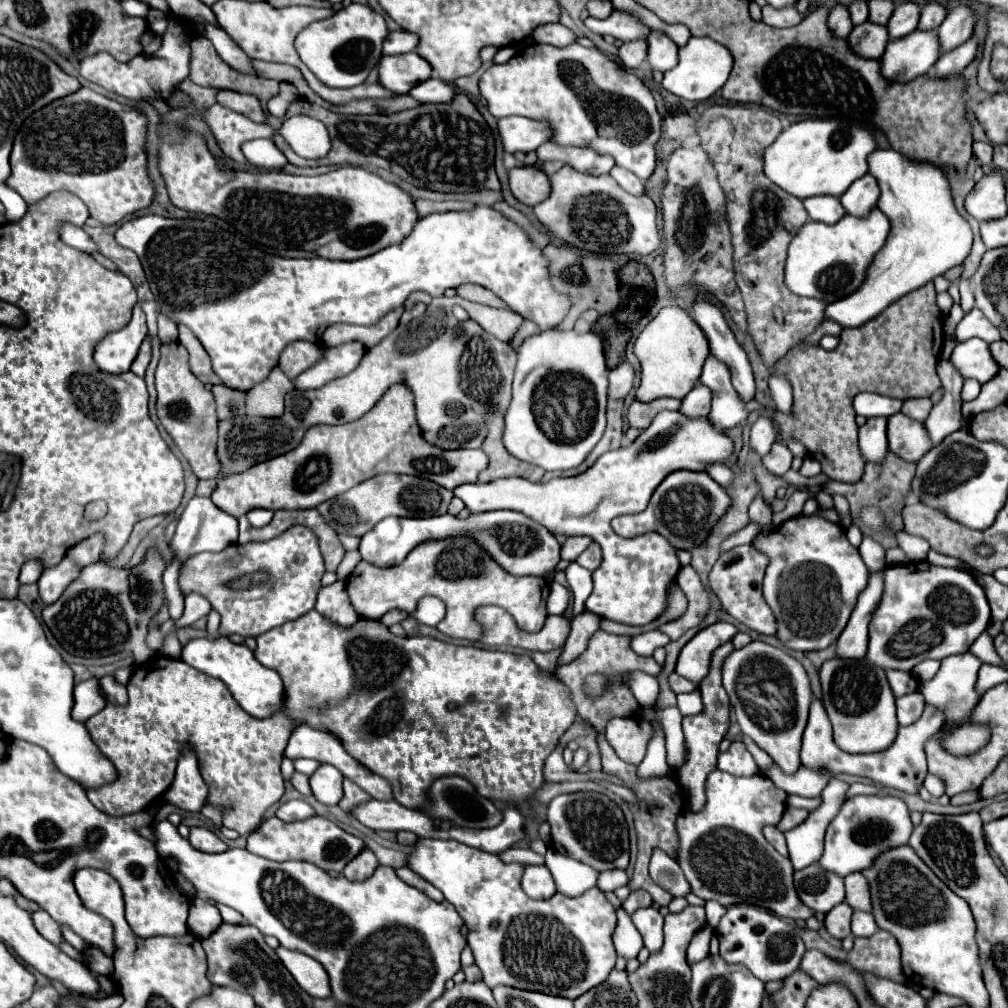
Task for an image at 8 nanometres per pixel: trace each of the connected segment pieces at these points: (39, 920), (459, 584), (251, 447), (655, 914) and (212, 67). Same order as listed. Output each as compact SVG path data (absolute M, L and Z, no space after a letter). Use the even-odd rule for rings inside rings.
M44 910L32 912L32 920L34 920L36 930L38 930L46 940L50 940L52 944L60 944L60 942L62 942L60 926L58 926L58 922L52 920L52 916L50 916L48 912L44 912Z
M472 536L426 540L418 544L402 564L392 568L378 568L362 560L348 576L346 590L356 612L364 618L382 618L394 608L410 614L422 596L436 596L446 604L446 618L440 622L440 632L470 641L478 641L482 635L482 628L474 622L474 610L486 604L508 610L518 628L538 632L548 616L546 598L550 592L548 580L544 578L508 574Z
M420 316L410 320L408 324L398 324L396 330L388 334L380 344L366 350L356 370L338 380L330 380L326 386L318 390L302 392L300 396L304 400L290 400L286 404L286 412L284 394L290 392L294 384L284 376L284 372L278 366L274 366L266 380L248 390L246 408L248 416L280 418L244 418L220 422L220 474L240 474L252 468L254 464L290 452L300 444L304 432L314 424L344 424L362 418L392 384L404 380L408 380L408 386L414 392L418 424L424 432L424 438L430 444L436 444L444 450L480 448L484 438L488 436L488 428L484 424L486 408L490 404L500 404L500 414L506 414L508 410L514 366L516 352L508 342L502 342L496 336L488 334L484 328L480 328L480 324L472 320L464 322L462 326L454 316ZM462 352L464 364L460 358ZM464 392L468 392L468 396Z
M640 908L638 912L632 914L632 922L638 928L638 932L644 938L644 946L650 952L658 952L662 948L662 926L664 926L664 916L656 908Z
M204 36L192 38L192 60L190 60L190 80L200 86L216 86L218 90L236 90L254 94L266 106L266 102L278 94L278 82L266 80L250 74L236 72L224 60L220 60L218 52L212 48L212 42Z

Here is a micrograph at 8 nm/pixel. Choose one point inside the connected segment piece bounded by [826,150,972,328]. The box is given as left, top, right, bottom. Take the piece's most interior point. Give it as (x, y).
(928, 236)

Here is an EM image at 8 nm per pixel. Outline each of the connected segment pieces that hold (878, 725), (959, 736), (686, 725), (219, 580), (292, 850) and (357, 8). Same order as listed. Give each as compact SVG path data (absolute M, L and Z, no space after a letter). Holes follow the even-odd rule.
M832 658L820 668L820 682L824 694L824 708L834 728L834 740L850 754L882 752L888 748L898 732L896 698L890 690L886 672L866 660Z
M972 652L948 656L942 660L938 674L930 682L920 684L920 688L918 688L918 692L924 696L924 700L928 704L932 704L944 712L946 720L944 720L944 730L940 736L940 746L946 752L950 752L952 756L972 756L990 742L990 728L970 720L972 710L980 702L980 694L976 692L980 664L982 662Z
M724 644L718 648L712 656L712 668L710 674L704 678L704 684L700 684L702 700L704 700L704 712L686 716L682 721L682 729L686 736L686 748L688 748L688 760L684 762L682 768L678 768L676 776L680 786L686 790L690 796L690 808L694 812L700 812L706 804L706 794L704 794L704 782L712 770L716 770L716 756L718 756L718 746L724 740L728 728L730 728L730 698L722 686L722 664L724 660L734 652L732 644Z
M294 524L280 536L266 542L236 542L220 552L200 552L190 556L180 568L178 584L184 596L196 592L210 602L212 609L221 616L220 632L224 636L240 634L248 638L314 610L322 574L324 562L316 534L302 524ZM252 572L268 572L270 580L250 590L232 590L226 586L230 580Z
M272 816L268 818L258 832L248 836L248 846L252 854L284 862L284 860L304 860L320 866L322 870L332 870L332 872L342 872L342 868L364 848L362 838L352 836L344 832L340 826L336 826L332 820L322 818L322 816L312 816L302 822L282 822L280 818Z
M350 4L332 18L308 24L294 40L300 60L328 88L352 88L364 84L382 58L382 42L388 36L386 20L368 4Z

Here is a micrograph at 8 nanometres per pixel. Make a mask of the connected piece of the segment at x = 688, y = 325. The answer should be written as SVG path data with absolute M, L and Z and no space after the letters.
M668 306L658 312L658 316L642 330L634 344L634 352L642 366L642 382L636 390L636 398L652 402L654 398L670 396L684 398L698 382L702 364L710 354L708 338L702 328L690 318L684 308Z

